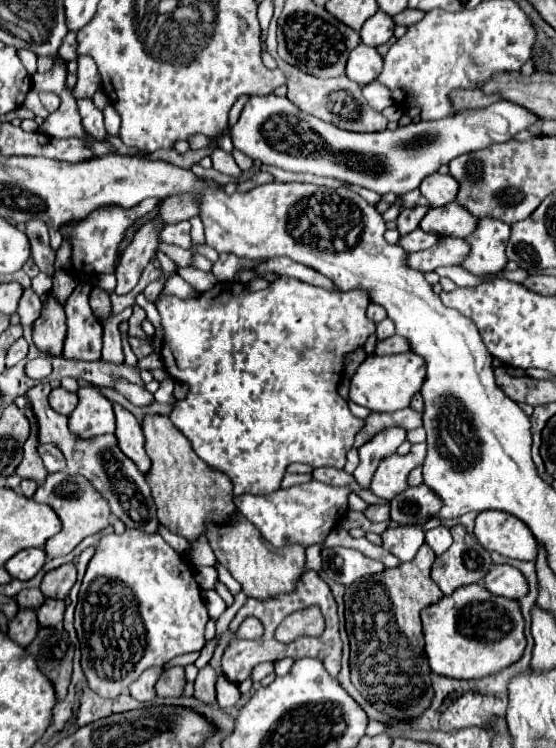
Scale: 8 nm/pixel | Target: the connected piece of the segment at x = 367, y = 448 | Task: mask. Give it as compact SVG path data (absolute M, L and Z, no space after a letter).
M398 427L384 429L382 433L376 433L366 445L362 445L358 449L358 453L360 453L360 465L356 467L354 477L356 477L356 481L364 489L368 489L370 479L372 479L372 475L374 475L380 459L386 457L386 455L396 453L398 445L406 441L406 433L408 433L406 429L398 429Z

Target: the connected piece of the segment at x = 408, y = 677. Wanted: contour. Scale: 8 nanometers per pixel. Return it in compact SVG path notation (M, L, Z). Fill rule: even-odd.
M422 545L414 561L362 577L344 593L352 683L378 711L386 711L394 719L410 721L422 715L434 695L420 623L420 611L444 595L430 579L434 557L434 551Z

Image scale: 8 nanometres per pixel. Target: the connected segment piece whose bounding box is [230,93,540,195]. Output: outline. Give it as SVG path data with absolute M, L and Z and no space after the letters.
M254 95L248 99L248 103L244 105L242 109L242 115L238 119L238 123L232 127L230 131L230 137L232 137L232 143L236 149L240 149L242 153L246 153L250 159L258 159L260 163L268 163L268 165L276 165L284 171L292 171L292 173L312 173L312 175L318 175L318 177L332 177L332 179L340 179L340 181L346 181L346 183L352 183L352 185L360 185L360 187L366 187L366 189L372 189L376 191L378 195L386 195L386 193L396 193L396 195L402 195L402 193L408 193L412 189L416 189L420 185L420 181L428 175L432 175L434 171L438 171L440 165L446 165L448 161L452 161L454 157L458 155L464 155L464 153L470 153L470 151L478 151L478 149L486 149L494 143L504 143L504 141L510 141L518 131L522 129L530 129L532 125L536 125L540 121L540 117L536 113L528 113L528 109L522 109L522 105L514 105L512 101L498 101L498 103L492 103L490 107L484 107L484 109L468 109L468 111L462 111L454 117L448 117L448 119L438 119L438 121L420 121L418 125L416 123L410 123L406 127L398 127L394 131L386 129L386 131L378 131L378 133L352 133L352 131L342 131L326 121L320 121L316 117L310 117L308 113L300 111L296 105L292 105L286 97L276 97L276 95Z

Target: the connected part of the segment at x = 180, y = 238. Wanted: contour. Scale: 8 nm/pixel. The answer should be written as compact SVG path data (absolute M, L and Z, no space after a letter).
M180 221L174 225L166 225L162 231L162 241L170 245L178 245L182 249L192 249L192 239L190 239L190 223Z

